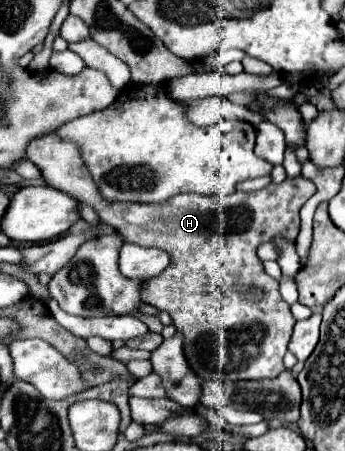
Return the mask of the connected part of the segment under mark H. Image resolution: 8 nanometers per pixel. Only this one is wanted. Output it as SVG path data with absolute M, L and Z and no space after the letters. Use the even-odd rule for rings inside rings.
M50 132L48 136L44 134L30 140L26 156L38 166L46 184L92 206L100 220L120 232L126 242L134 242L138 246L154 246L168 252L168 268L142 286L140 298L144 304L152 304L160 310L166 310L172 316L176 328L184 332L184 352L190 362L190 368L200 380L258 380L274 378L284 370L282 358L292 336L294 318L290 314L290 306L278 292L278 280L264 272L262 262L256 256L256 246L260 242L272 240L276 234L296 240L300 230L298 212L304 202L314 194L314 182L306 180L300 174L296 178L286 178L282 184L268 184L256 192L234 192L230 196L178 194L160 204L110 204L100 198L100 192L82 162L78 144L60 138L56 132ZM242 288L260 288L260 300L250 300L250 296L242 294Z

